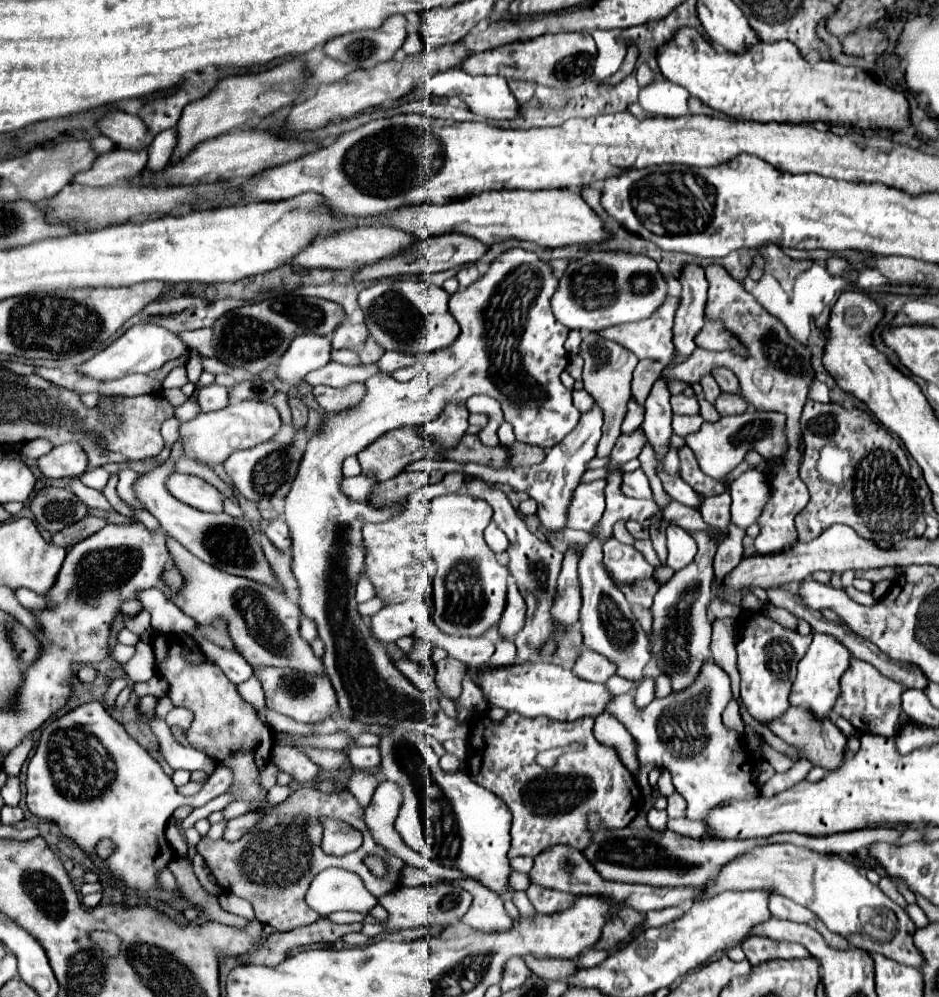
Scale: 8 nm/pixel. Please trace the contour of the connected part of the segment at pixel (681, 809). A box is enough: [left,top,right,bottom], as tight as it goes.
[667,793,685,819]

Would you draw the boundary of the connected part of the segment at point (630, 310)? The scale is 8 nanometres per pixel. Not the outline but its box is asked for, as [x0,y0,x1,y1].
[551,251,667,331]

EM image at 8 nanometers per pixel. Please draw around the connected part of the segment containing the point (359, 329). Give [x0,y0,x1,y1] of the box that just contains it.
[333,321,367,349]

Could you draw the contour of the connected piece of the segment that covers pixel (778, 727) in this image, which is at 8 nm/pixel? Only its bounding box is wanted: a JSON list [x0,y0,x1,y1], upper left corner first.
[769,707,847,773]

